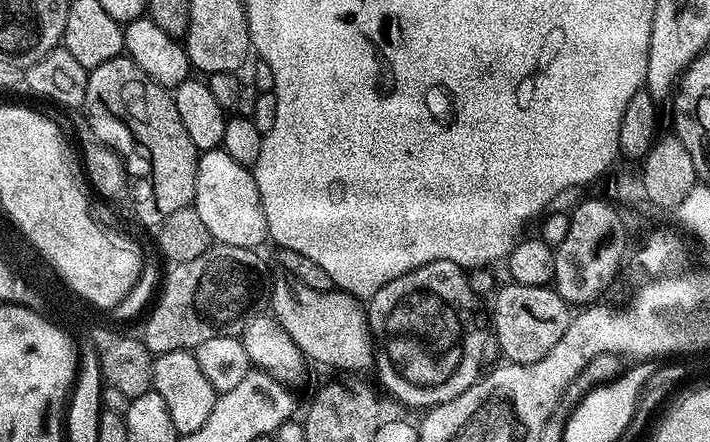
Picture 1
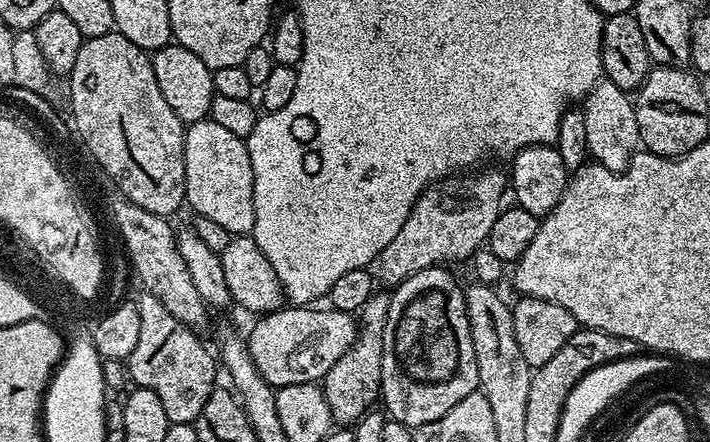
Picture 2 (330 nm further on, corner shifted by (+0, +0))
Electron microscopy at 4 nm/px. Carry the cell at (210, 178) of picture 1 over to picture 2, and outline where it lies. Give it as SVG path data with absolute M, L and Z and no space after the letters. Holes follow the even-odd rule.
M211 118L189 124L184 129L184 199L187 207L192 207L193 213L196 216L205 216L214 222L219 222L221 226L226 226L228 232L233 234L248 234L252 231L252 227L254 226L254 170L250 166L248 145L234 134L230 134L230 130L225 130L223 126L218 126L218 122L214 122Z

